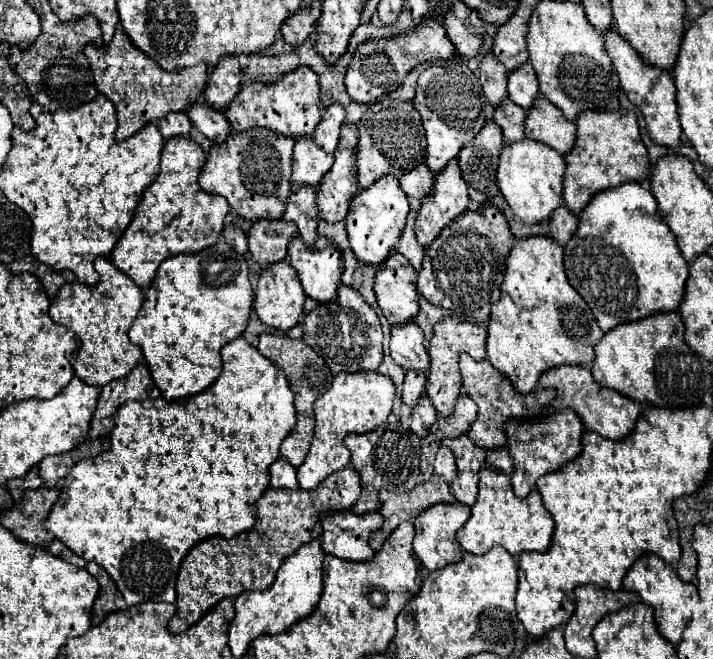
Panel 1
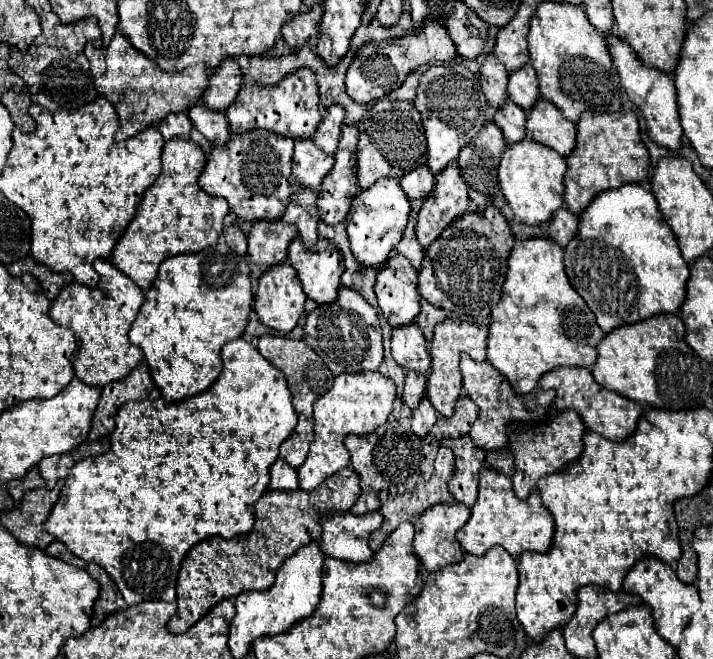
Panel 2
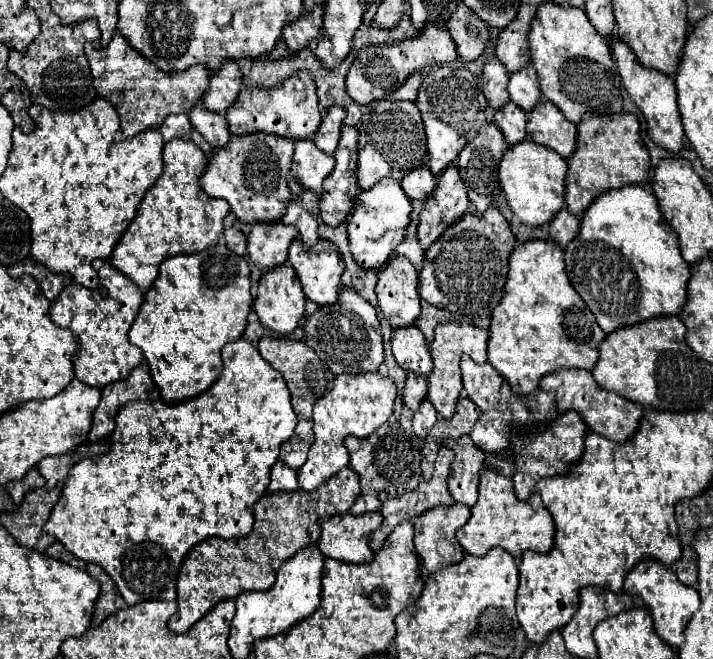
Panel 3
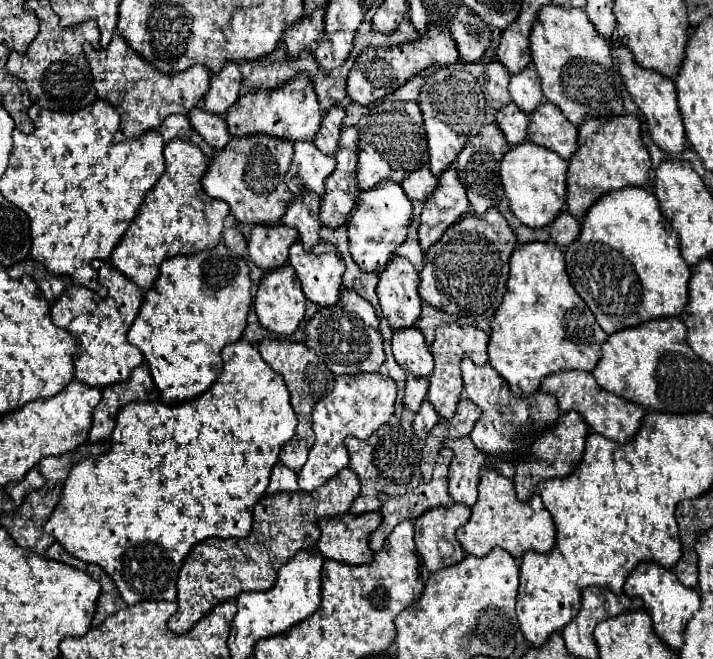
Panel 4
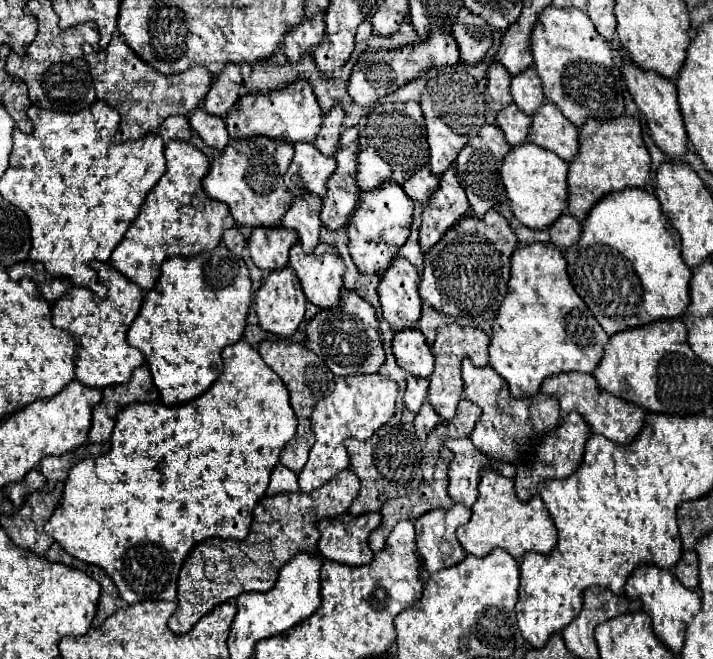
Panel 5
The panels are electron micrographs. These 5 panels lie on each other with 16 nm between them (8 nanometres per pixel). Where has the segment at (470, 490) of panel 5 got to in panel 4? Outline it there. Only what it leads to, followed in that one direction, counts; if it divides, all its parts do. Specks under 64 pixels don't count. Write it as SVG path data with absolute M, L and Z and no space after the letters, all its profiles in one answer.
M468 436L458 440L444 440L444 446L454 452L454 460L450 464L450 484L448 492L454 502L474 506L478 498L478 474L482 468L492 468L508 478L514 478L516 466L510 460L494 458L480 452Z

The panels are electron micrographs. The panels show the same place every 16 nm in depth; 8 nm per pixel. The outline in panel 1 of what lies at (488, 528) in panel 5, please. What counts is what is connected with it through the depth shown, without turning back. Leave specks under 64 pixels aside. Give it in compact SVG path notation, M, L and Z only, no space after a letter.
M492 468L480 470L480 484L478 484L478 500L472 506L472 516L468 522L456 532L456 540L460 546L470 554L486 554L492 546L506 548L512 556L520 556L522 552L546 552L552 542L554 534L554 520L550 512L544 508L538 490L532 490L528 498L520 500L512 492L510 476L496 472Z

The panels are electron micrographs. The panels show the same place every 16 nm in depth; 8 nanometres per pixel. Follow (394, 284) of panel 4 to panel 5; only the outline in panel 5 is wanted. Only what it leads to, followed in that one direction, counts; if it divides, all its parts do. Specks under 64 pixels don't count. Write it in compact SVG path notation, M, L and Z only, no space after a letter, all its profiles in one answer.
M396 258L396 264L380 276L378 296L382 302L382 314L394 332L416 328L422 312L418 284L420 276L416 268L404 258Z

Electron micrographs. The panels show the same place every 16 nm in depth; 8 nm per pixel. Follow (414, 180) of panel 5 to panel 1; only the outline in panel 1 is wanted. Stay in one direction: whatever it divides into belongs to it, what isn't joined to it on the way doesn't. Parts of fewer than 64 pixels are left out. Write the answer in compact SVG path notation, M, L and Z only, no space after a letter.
M424 164L400 176L400 188L406 192L406 196L412 196L412 198L428 196L432 190L432 184L434 184L434 174Z

